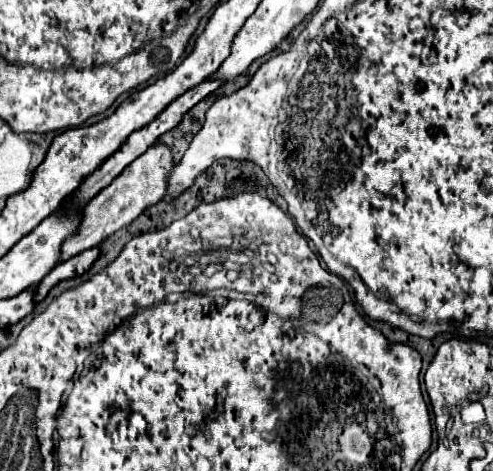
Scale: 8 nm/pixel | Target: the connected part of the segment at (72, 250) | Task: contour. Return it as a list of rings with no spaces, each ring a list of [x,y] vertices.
[[[154,143],[144,155],[134,159],[112,183],[110,187],[104,187],[84,209],[84,223],[80,223],[80,231],[72,235],[72,239],[64,241],[62,253],[60,253],[60,263],[68,261],[70,257],[96,247],[102,239],[108,235],[116,233],[118,229],[130,225],[144,209],[150,205],[156,205],[166,197],[166,177],[170,169],[174,167],[172,153],[166,145]]]

